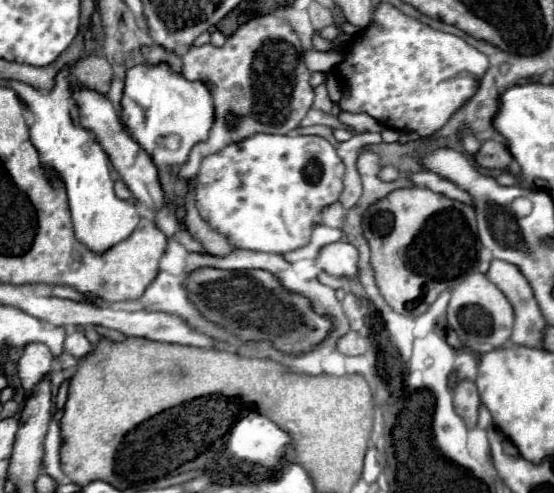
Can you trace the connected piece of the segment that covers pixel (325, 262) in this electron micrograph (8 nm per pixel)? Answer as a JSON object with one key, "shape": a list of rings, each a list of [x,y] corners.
{"shape":[[[334,242],[334,244],[328,244],[320,250],[316,264],[332,276],[356,278],[360,272],[358,258],[360,258],[360,254],[352,244]]]}

